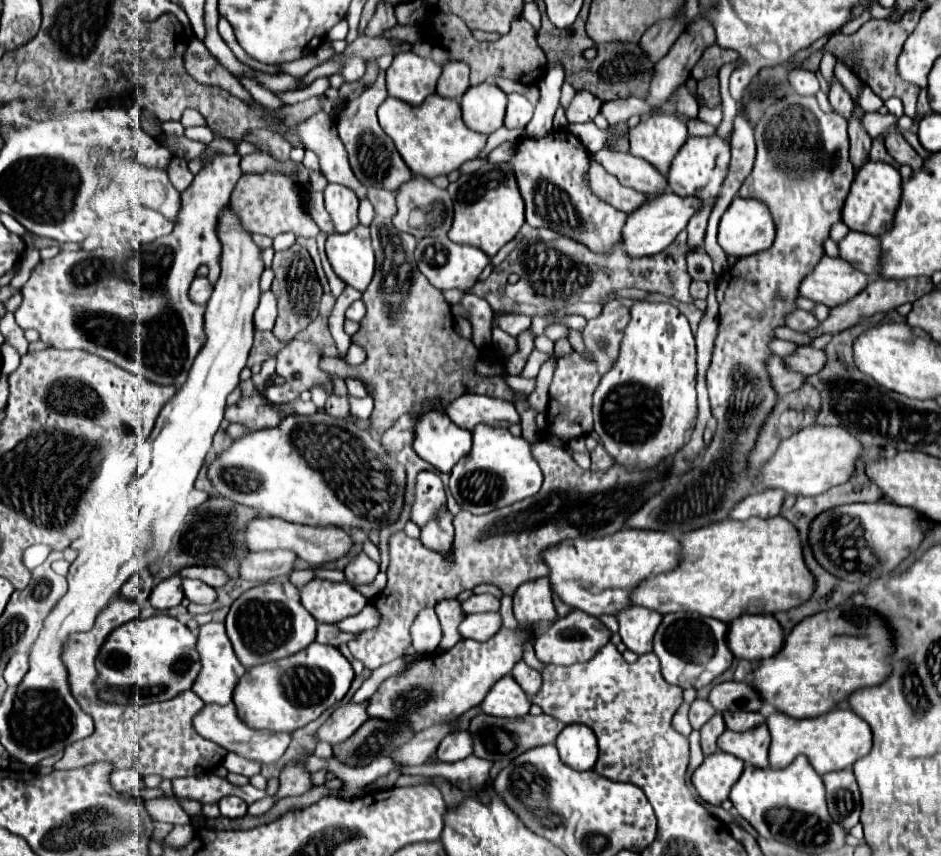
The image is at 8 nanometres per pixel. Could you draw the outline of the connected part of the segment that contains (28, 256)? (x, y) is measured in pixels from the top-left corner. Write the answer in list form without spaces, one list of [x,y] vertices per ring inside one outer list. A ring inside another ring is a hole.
[[[27,250],[21,260],[19,272],[12,279],[10,285],[14,289],[21,289],[29,280],[31,272],[40,262],[40,253],[38,250]]]

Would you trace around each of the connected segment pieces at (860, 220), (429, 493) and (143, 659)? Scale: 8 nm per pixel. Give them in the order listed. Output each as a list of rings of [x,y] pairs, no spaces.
[[[869,160],[855,174],[855,180],[851,184],[851,192],[845,200],[843,222],[849,226],[849,230],[881,236],[893,226],[893,216],[899,208],[899,200],[901,200],[901,174],[887,162]]]
[[[419,472],[411,520],[419,528],[423,528],[429,520],[435,520],[445,510],[447,510],[447,500],[441,478],[433,472]]]
[[[151,616],[147,620],[131,620],[127,624],[121,624],[119,628],[115,628],[105,644],[101,646],[99,654],[97,654],[97,680],[95,680],[95,688],[97,688],[97,698],[101,698],[103,702],[109,704],[151,704],[151,702],[165,702],[175,698],[177,694],[189,690],[193,686],[193,680],[199,674],[199,654],[197,654],[197,636],[185,626],[181,624],[177,618],[171,616]]]

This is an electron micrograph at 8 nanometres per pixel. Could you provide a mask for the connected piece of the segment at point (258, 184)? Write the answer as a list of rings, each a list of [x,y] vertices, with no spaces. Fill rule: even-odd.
[[[263,172],[263,174],[247,174],[241,176],[233,194],[229,206],[239,214],[241,222],[249,232],[265,234],[275,238],[283,232],[293,232],[297,238],[315,238],[321,230],[315,224],[315,220],[305,212],[305,206],[301,202],[303,198],[303,186],[297,180],[297,172],[293,174],[279,174],[279,172]]]

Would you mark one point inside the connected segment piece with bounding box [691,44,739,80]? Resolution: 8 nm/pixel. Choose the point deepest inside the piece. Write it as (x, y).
(715, 56)

